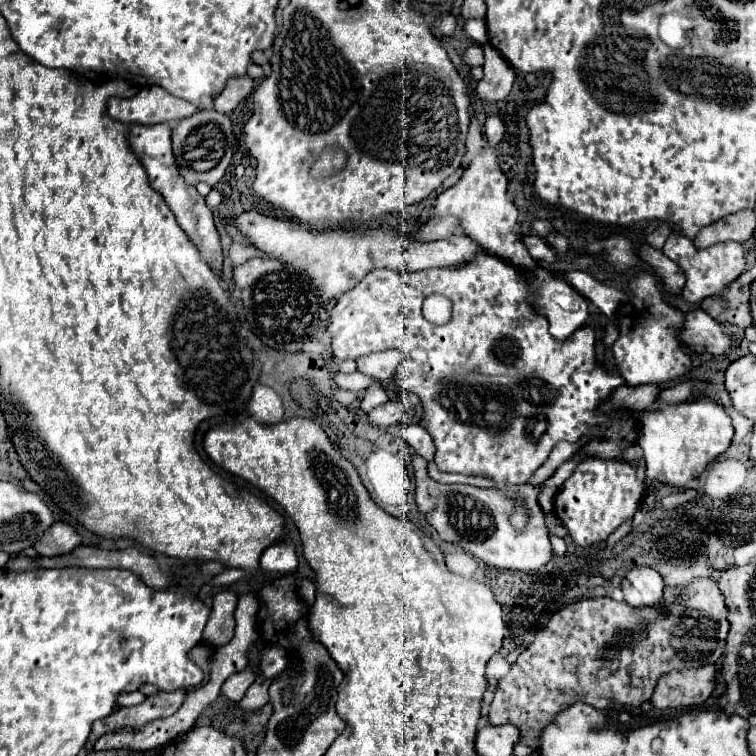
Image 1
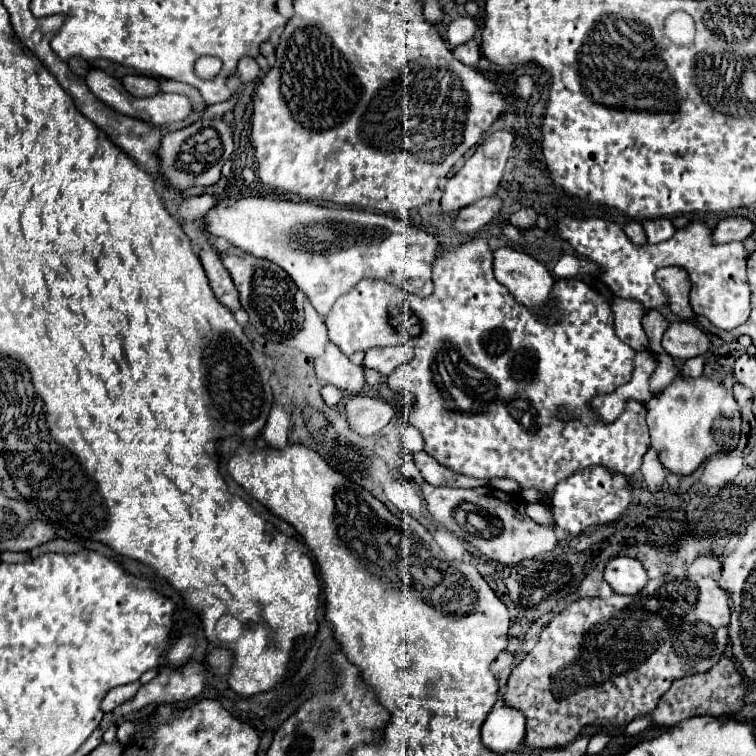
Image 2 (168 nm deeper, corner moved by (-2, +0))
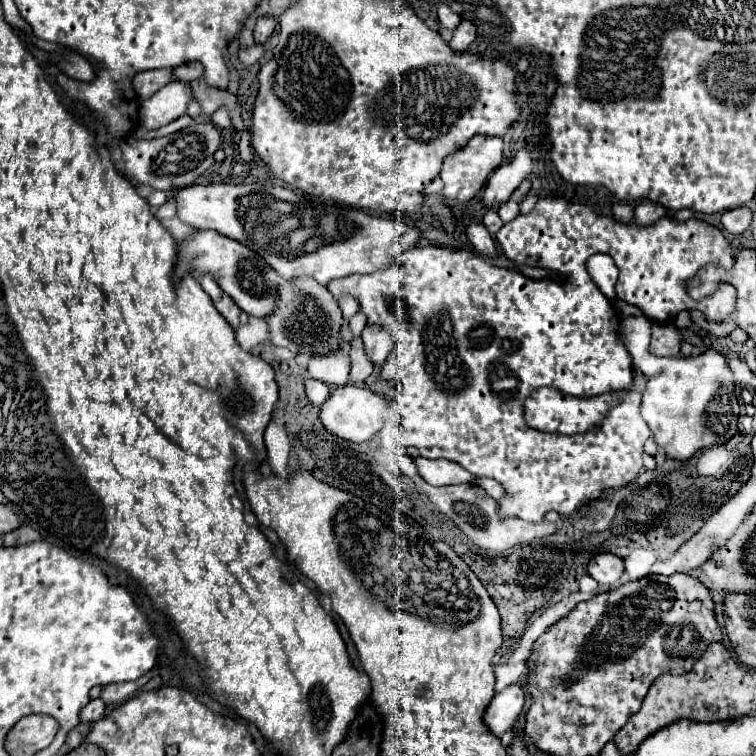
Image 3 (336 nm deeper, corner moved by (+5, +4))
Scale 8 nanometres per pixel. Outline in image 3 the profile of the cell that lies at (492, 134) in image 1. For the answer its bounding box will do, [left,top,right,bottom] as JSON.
[441,135,503,201]

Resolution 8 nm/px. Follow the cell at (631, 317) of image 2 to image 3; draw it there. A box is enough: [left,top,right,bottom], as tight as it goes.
[621,316,739,461]

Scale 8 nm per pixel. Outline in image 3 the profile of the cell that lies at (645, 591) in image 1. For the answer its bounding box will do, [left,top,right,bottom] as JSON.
[587,553,625,585]

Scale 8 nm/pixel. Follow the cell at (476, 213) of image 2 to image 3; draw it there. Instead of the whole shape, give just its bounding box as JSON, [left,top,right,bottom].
[481,149,533,209]

